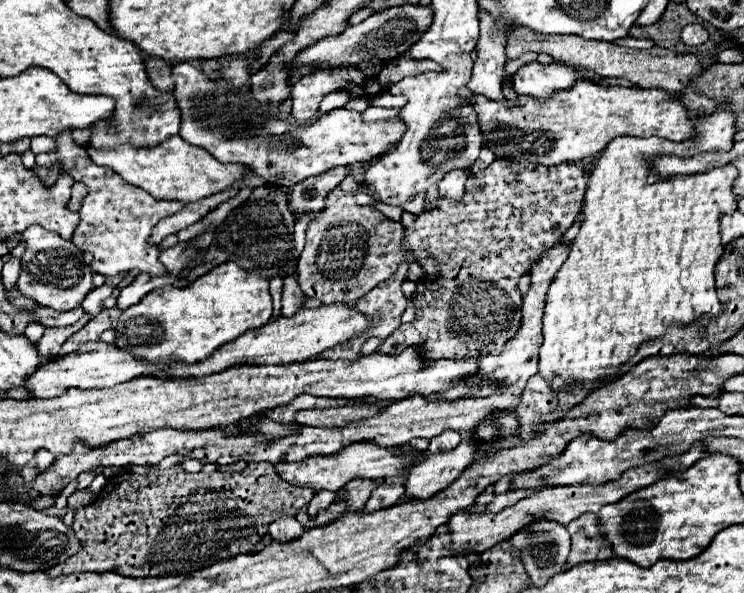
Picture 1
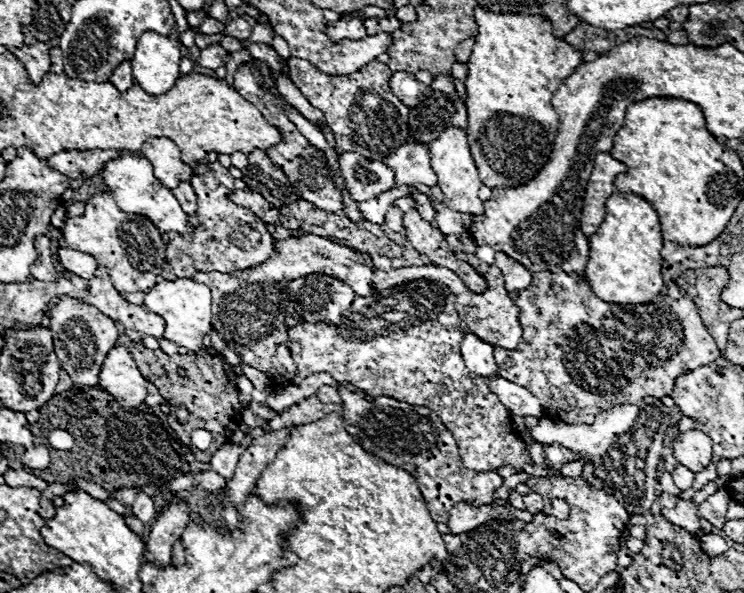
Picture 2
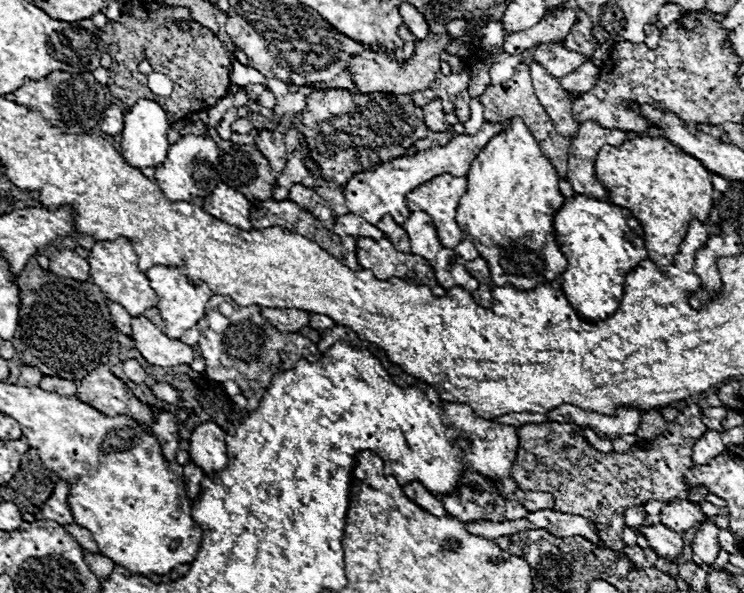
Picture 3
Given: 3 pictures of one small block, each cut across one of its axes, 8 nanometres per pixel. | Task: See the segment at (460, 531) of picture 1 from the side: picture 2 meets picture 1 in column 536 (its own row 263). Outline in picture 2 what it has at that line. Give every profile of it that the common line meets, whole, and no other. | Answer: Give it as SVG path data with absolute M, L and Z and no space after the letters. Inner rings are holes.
M496 252L494 266L500 268L500 272L504 276L504 286L506 286L508 292L512 292L512 290L524 290L532 282L532 272L528 272L528 268L524 268L522 264L512 260L504 252Z

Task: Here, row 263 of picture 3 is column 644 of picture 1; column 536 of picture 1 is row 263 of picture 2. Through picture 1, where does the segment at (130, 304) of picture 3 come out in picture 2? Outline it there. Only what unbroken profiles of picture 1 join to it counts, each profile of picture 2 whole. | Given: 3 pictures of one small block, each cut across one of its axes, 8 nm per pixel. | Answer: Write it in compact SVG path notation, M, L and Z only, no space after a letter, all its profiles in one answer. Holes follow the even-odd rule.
M100 192L86 202L86 212L76 218L68 218L62 228L66 246L96 258L100 266L108 268L112 282L120 294L148 292L164 264L164 242L160 230L144 216L128 216L116 208L112 194Z

